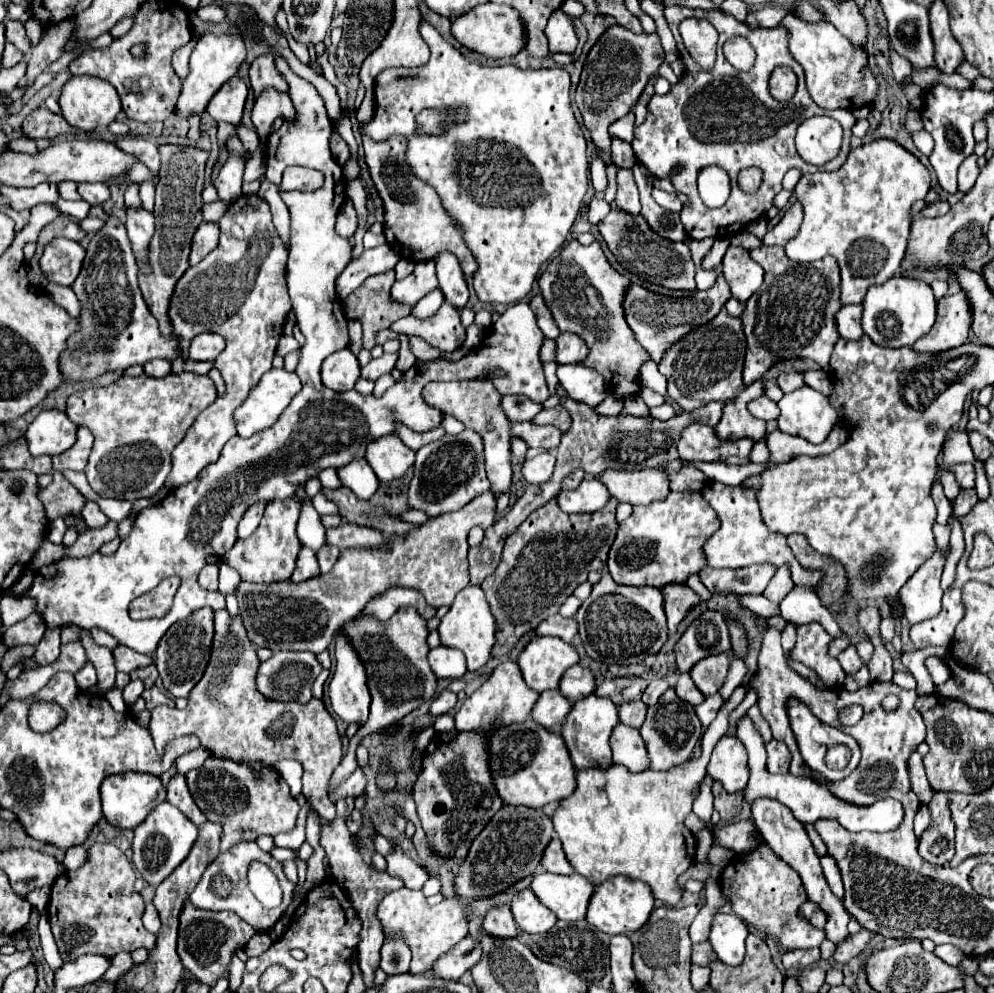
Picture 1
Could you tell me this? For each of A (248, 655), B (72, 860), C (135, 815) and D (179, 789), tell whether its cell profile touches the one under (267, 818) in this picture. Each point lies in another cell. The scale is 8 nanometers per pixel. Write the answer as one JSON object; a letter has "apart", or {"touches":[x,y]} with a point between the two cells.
{"A":{"touches":[226,758]},"B":"apart","C":"apart","D":{"touches":[193,799]}}

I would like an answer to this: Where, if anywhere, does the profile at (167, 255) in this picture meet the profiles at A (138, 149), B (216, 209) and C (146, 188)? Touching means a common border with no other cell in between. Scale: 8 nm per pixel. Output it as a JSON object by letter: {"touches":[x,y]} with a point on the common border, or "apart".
{"A":{"touches":[159,159]},"B":{"touches":[201,212]},"C":{"touches":[154,197]}}

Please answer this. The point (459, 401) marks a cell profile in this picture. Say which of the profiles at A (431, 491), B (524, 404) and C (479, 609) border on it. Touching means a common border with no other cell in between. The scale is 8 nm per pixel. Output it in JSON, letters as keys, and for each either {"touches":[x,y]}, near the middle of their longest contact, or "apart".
{"A":{"touches":[483,454]},"B":{"touches":[504,412]},"C":"apart"}

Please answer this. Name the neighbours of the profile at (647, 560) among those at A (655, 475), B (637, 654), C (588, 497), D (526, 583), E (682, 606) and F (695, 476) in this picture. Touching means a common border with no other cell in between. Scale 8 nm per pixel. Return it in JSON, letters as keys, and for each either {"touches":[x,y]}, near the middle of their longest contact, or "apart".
{"A":{"touches":[653,501]},"B":{"touches":[629,584]},"C":"apart","D":{"touches":[611,545]},"E":{"touches":[672,583]},"F":{"touches":[685,492]}}

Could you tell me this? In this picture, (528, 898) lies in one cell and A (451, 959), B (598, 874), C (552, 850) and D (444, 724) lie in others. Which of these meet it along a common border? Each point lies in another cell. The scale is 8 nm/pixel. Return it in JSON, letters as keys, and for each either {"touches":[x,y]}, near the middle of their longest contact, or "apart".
{"A":"apart","B":"apart","C":"apart","D":"apart"}

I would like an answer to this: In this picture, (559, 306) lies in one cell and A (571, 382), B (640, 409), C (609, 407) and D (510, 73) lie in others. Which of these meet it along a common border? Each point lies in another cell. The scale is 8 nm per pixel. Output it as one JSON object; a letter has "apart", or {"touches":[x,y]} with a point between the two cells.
{"A":{"touches":[586,366]},"B":{"touches":[632,396]},"C":{"touches":[617,396]},"D":{"touches":[555,253]}}

